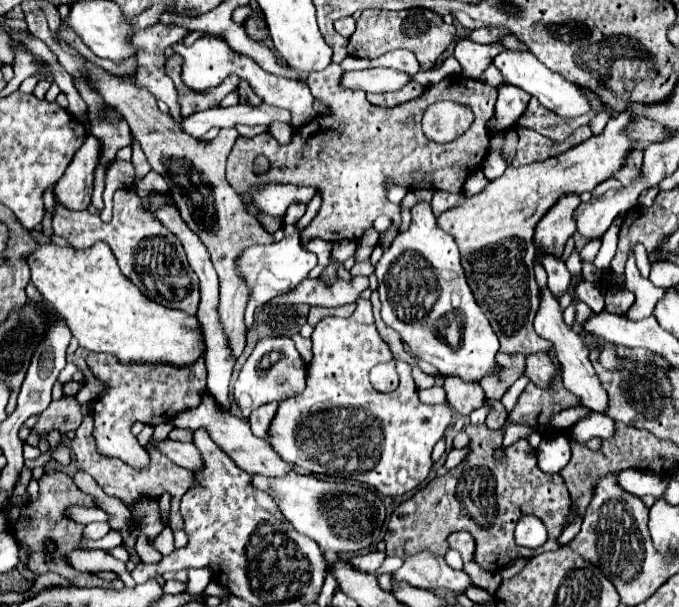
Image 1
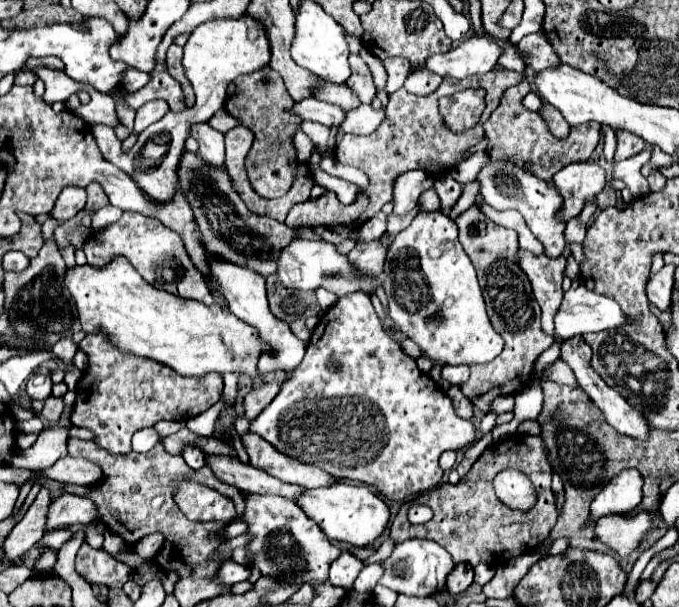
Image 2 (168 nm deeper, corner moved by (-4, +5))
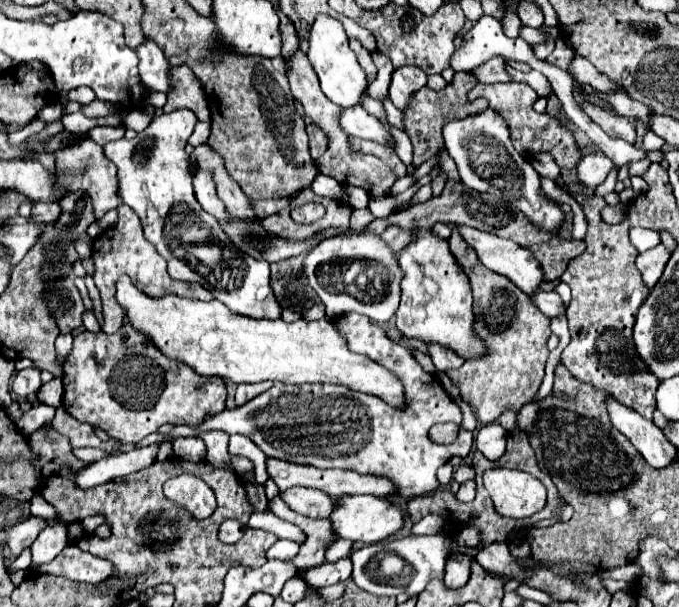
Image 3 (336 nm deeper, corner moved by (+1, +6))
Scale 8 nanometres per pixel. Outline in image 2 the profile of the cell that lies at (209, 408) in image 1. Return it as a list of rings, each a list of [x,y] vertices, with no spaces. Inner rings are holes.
[[[252,432],[242,436],[242,442],[250,456],[250,464],[268,472],[278,480],[300,484],[304,488],[320,488],[320,486],[332,486],[340,482],[340,478],[320,470],[318,466],[302,464],[288,458],[286,454],[278,454],[278,450],[272,450],[272,446],[264,442],[264,438],[256,438],[256,434]]]

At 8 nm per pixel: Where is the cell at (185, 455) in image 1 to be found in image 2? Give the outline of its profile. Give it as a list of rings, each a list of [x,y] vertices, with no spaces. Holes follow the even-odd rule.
[[[208,456],[206,464],[212,472],[226,484],[232,484],[240,490],[248,490],[254,494],[278,494],[292,502],[298,502],[304,488],[296,484],[286,484],[282,480],[272,478],[264,470],[254,468],[252,464],[242,464],[240,460],[232,460],[228,456]]]

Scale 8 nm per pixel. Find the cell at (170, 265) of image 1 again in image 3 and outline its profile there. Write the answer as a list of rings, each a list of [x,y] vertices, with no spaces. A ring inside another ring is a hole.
[[[119,205],[119,221],[117,225],[113,225],[109,229],[109,233],[103,233],[95,239],[93,243],[93,281],[97,285],[97,289],[101,291],[101,301],[103,301],[103,331],[105,333],[115,333],[121,323],[123,323],[123,311],[121,307],[115,303],[115,281],[119,279],[119,275],[129,275],[131,281],[147,295],[151,297],[161,297],[161,295],[181,295],[181,297],[193,297],[193,299],[201,299],[201,301],[211,301],[211,293],[207,289],[203,289],[199,283],[185,283],[185,281],[175,281],[169,277],[167,273],[167,263],[163,261],[163,257],[157,253],[155,245],[151,245],[145,237],[143,237],[143,223],[139,221],[137,213],[133,209],[129,209],[127,205]]]

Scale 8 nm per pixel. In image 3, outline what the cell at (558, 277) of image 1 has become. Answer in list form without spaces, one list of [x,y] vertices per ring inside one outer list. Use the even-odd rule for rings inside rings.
[[[485,109],[477,115],[449,121],[443,127],[443,139],[447,153],[455,159],[461,181],[475,189],[477,193],[491,193],[499,197],[501,201],[507,201],[515,205],[529,221],[531,225],[537,225],[537,229],[543,231],[557,231],[565,223],[565,213],[561,211],[559,203],[549,201],[543,195],[541,187],[541,175],[533,169],[533,165],[523,159],[511,145],[509,129],[505,121],[491,109]]]

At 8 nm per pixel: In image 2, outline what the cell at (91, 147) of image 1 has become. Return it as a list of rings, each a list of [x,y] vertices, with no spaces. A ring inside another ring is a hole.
[[[70,186],[68,190],[64,190],[58,196],[54,208],[50,210],[50,216],[54,220],[70,220],[70,218],[74,218],[84,208],[84,202],[86,202],[84,190],[76,190],[76,188]]]

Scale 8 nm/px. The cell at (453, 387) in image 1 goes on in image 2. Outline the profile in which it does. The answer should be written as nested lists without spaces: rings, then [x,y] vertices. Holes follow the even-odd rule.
[[[442,366],[442,374],[444,380],[448,380],[450,384],[460,384],[468,380],[468,366]]]

